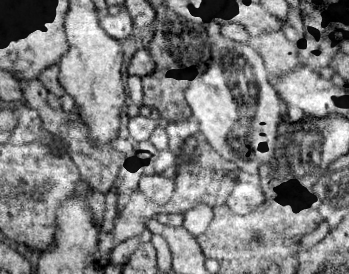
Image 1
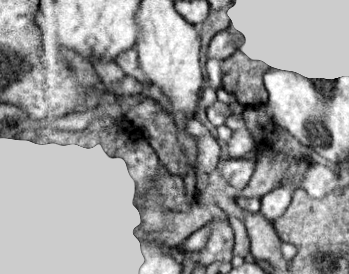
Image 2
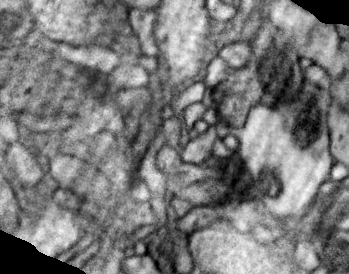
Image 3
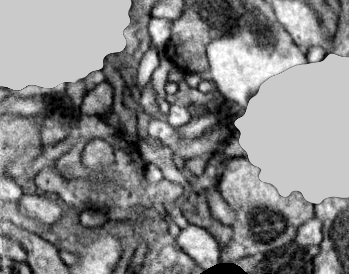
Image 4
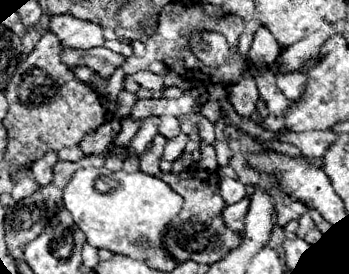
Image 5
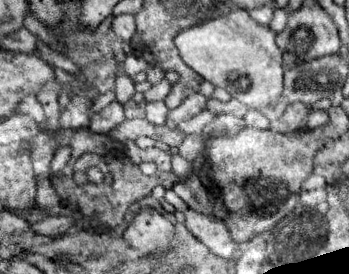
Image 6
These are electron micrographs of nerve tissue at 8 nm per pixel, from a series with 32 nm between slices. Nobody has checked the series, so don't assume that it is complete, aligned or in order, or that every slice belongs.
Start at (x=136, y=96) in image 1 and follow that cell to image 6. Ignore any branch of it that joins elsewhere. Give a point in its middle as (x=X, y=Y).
(x=124, y=26)

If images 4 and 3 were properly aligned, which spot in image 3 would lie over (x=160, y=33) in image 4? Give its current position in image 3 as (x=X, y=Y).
(x=217, y=73)

